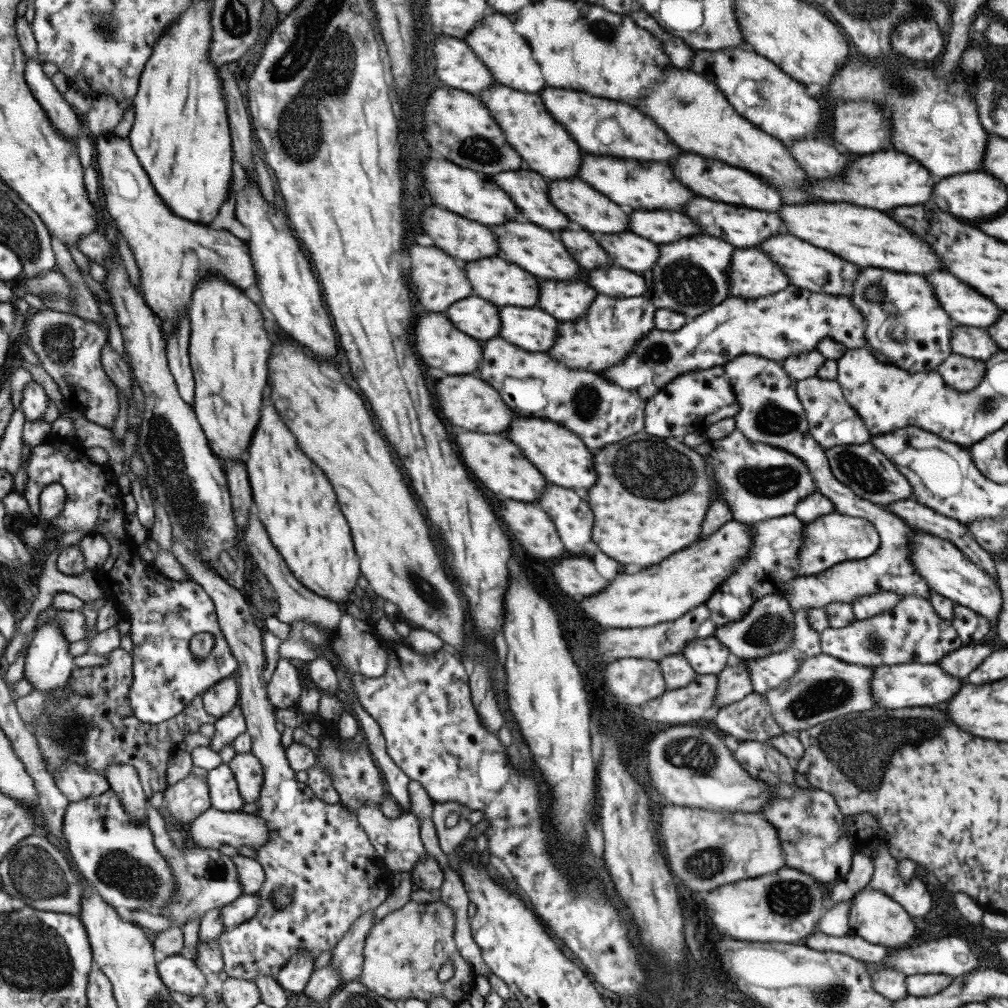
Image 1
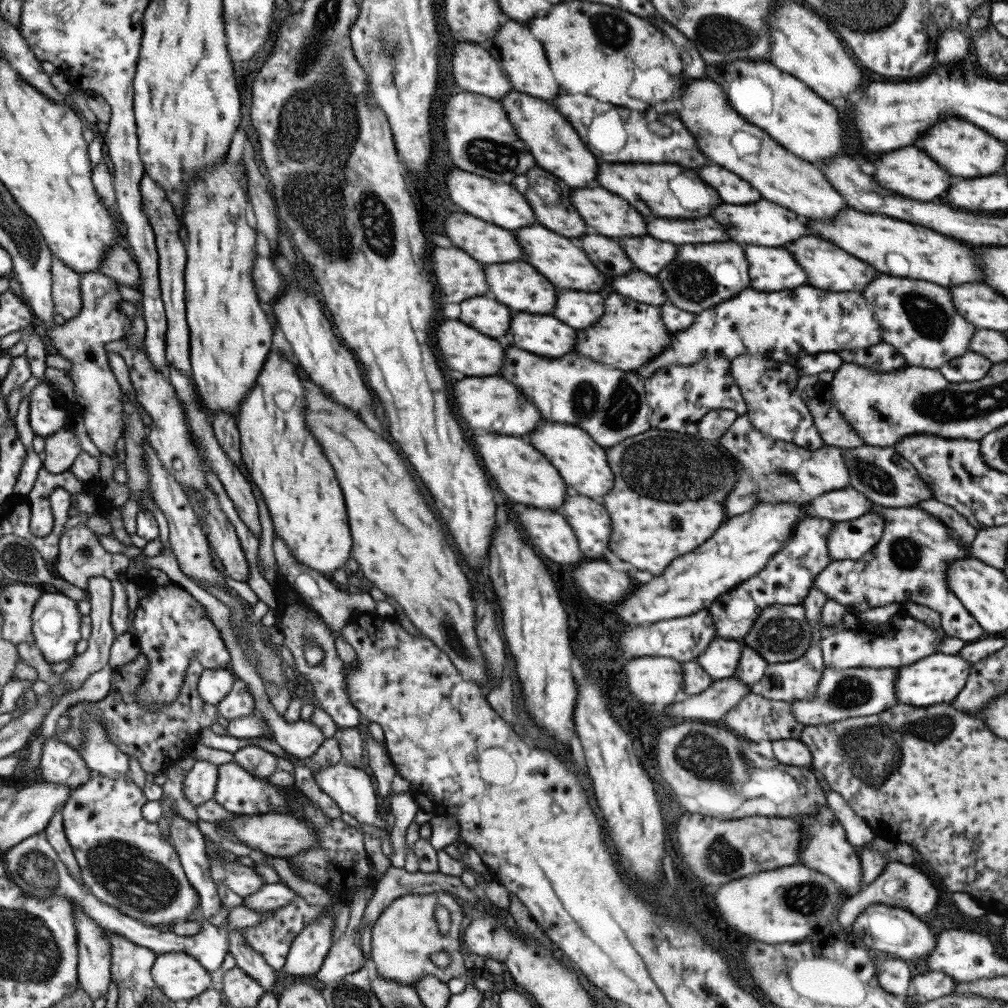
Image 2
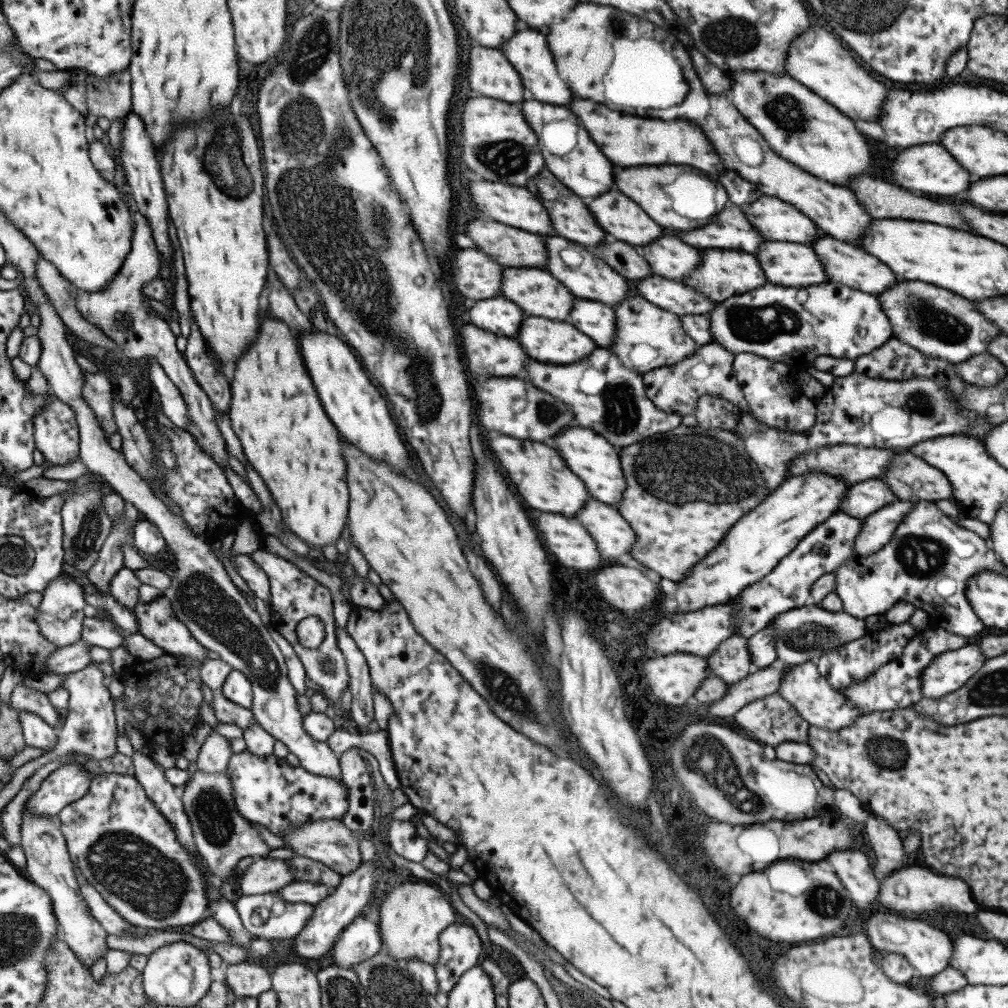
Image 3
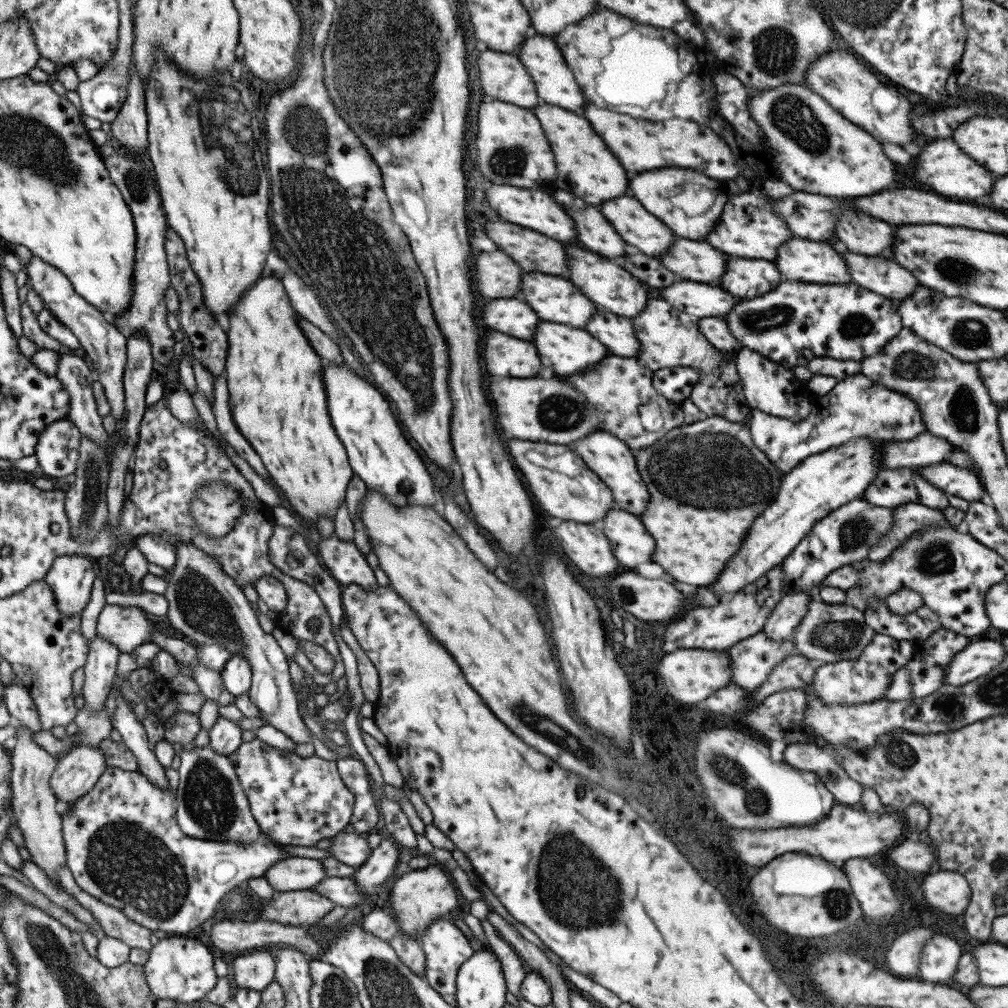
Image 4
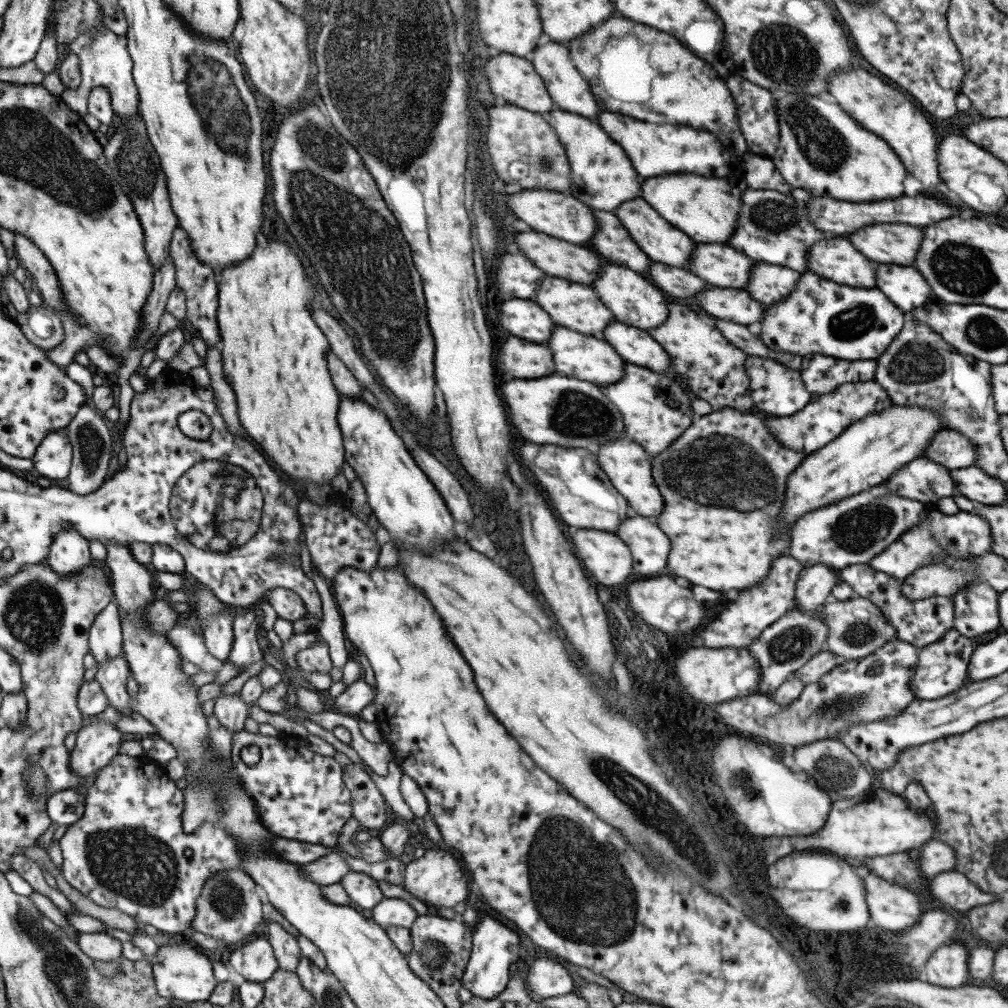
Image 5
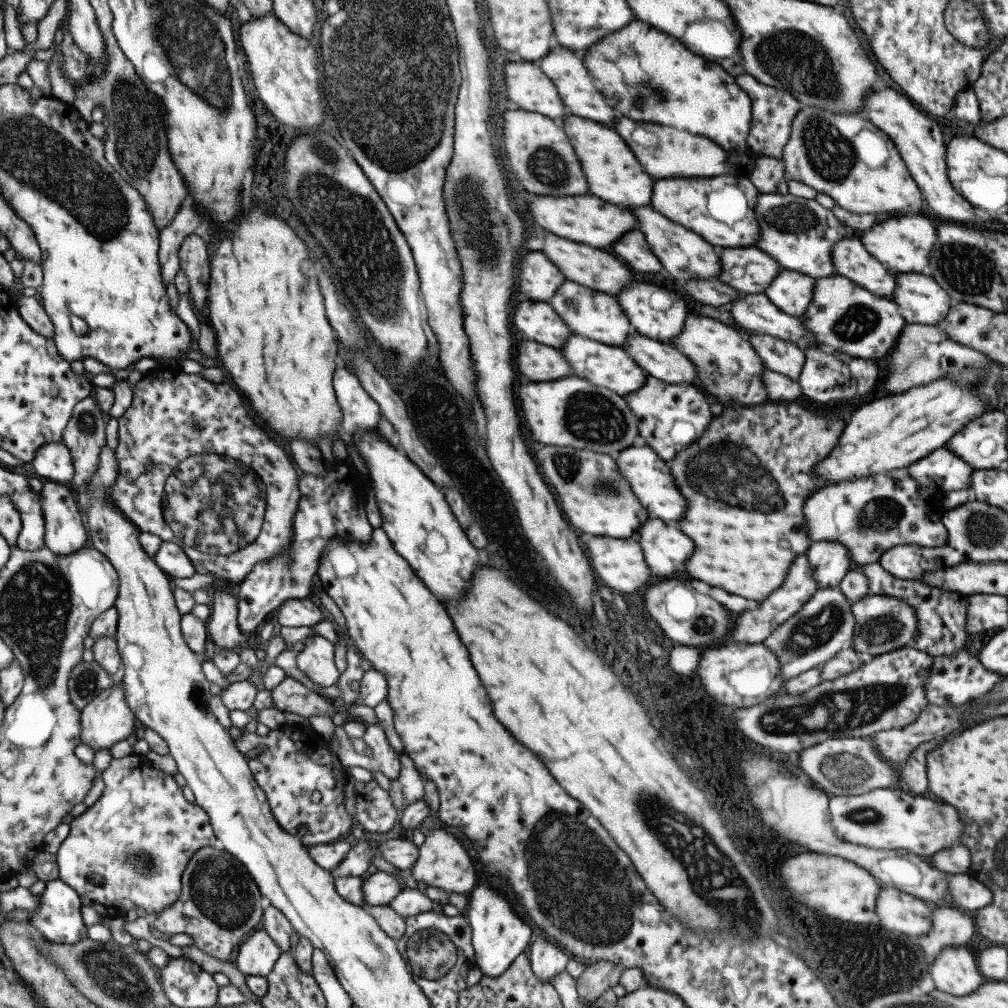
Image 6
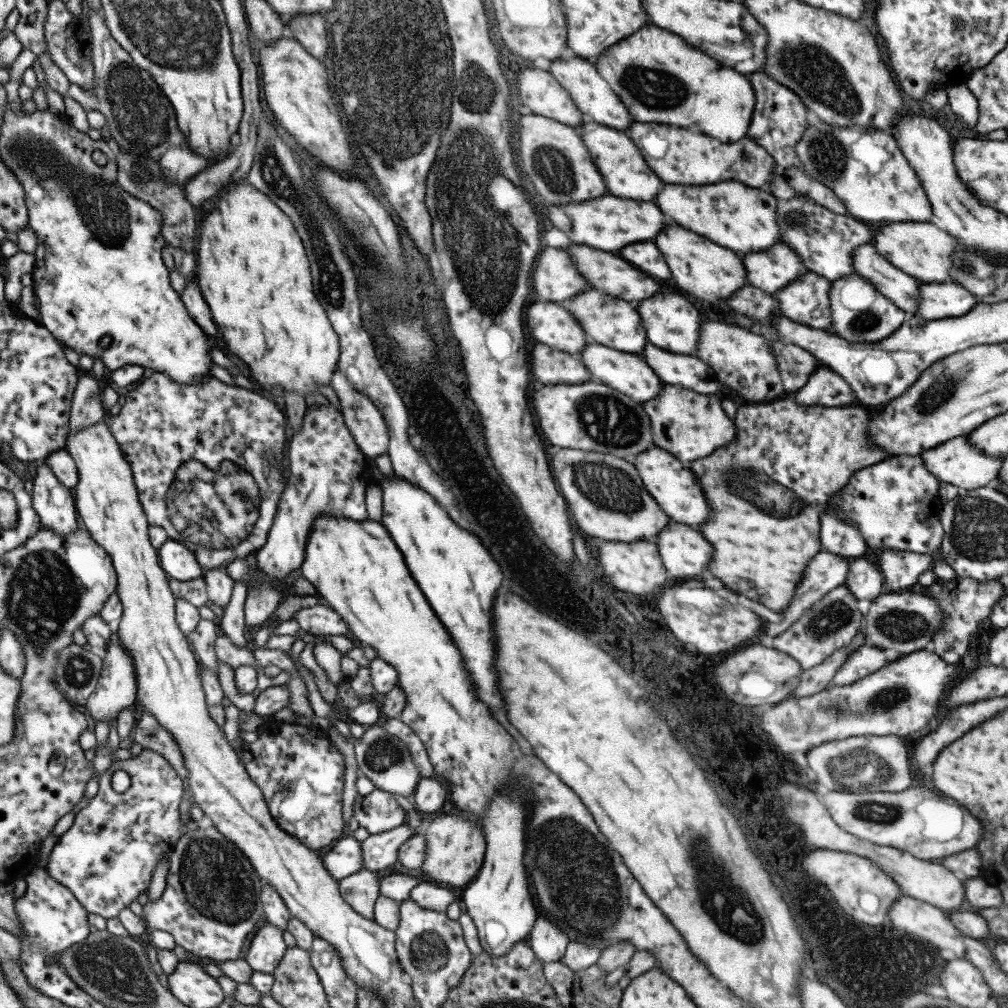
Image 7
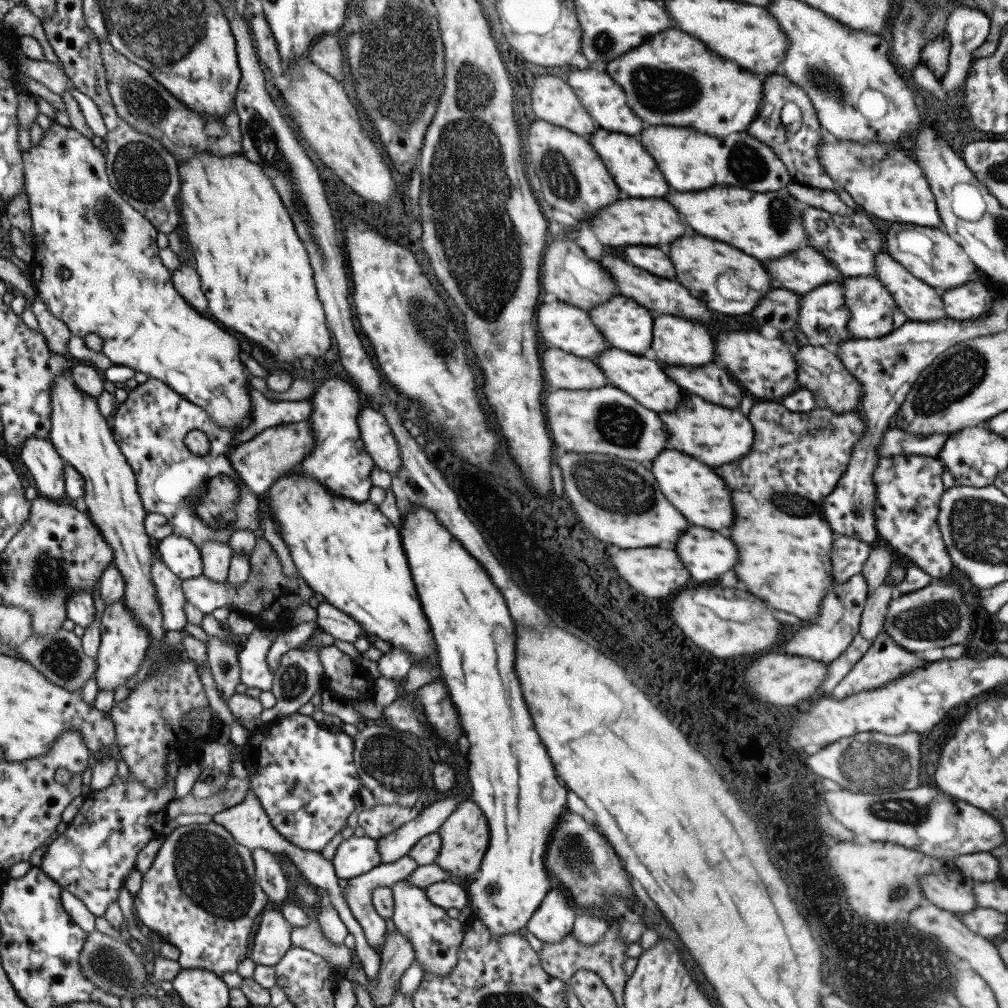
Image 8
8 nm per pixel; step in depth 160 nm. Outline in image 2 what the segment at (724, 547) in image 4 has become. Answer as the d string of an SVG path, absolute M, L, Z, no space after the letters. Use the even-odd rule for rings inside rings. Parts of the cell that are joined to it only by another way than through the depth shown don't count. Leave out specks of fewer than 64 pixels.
M650 428L606 448L605 451L607 464L613 474L613 486L599 501L603 502L611 520L609 550L623 562L629 562L631 566L657 576L675 556L687 554L701 542L705 542L727 518L724 516L723 501L733 488L734 481L739 479L741 468L730 454L723 452L717 445L717 440L710 443L698 436L691 437L683 431ZM665 498L685 500L667 502Z

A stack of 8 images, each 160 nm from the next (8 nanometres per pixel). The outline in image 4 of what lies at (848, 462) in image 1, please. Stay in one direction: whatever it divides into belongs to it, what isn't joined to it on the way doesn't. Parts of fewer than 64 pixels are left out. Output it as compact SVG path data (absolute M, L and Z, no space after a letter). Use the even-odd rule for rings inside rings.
M943 462L913 469L920 474L921 478L942 490L946 495L958 496L969 503L986 500L987 495L979 477L966 468L959 468Z

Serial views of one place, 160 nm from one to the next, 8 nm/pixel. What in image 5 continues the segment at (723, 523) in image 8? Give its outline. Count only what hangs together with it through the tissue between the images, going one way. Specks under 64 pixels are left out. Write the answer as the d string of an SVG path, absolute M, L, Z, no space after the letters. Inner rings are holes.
M619 438L617 441L599 445L594 455L600 469L606 474L613 488L626 500L631 515L659 516L663 500L661 500L661 494L657 492L657 486L651 476L651 456L639 444Z

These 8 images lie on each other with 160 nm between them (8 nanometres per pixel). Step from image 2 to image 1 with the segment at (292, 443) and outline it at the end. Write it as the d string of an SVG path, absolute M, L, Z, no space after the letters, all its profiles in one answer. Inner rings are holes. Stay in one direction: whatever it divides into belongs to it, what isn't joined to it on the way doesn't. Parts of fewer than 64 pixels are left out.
M261 400L259 414L259 422L252 434L243 462L246 466L252 504L256 508L256 517L261 521L270 543L281 556L293 578L317 596L326 598L337 606L343 605L347 603L348 596L356 585L360 570L357 568L357 558L353 554L349 528L339 512L335 494L325 476L321 474L321 470L313 466L313 462L309 462L309 458L305 458L302 450L297 448L295 437L287 432L285 426L281 426L281 420L269 406L269 400Z

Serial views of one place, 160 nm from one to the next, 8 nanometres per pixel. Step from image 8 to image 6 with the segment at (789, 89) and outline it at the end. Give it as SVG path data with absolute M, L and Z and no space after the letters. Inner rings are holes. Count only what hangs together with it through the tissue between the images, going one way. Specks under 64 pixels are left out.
M745 72L735 76L734 81L751 101L750 126L746 139L747 149L751 154L757 153L758 156L780 159L783 147L789 138L793 115L797 114L801 103L788 92L765 86Z

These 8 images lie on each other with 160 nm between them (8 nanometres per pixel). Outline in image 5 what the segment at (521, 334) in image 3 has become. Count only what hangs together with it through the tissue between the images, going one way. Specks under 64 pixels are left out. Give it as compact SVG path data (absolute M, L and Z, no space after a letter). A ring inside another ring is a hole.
M555 326L551 330L551 338L549 338L547 346L553 354L555 372L559 372L559 374L591 382L597 386L617 382L617 379L621 378L623 374L625 362L604 339L593 338L593 335L583 336L573 330Z

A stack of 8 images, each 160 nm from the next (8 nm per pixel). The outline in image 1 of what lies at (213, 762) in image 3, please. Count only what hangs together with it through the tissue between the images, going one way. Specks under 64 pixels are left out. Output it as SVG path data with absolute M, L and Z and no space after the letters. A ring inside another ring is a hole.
M189 773L174 785L167 785L162 793L166 811L174 822L186 827L195 817L210 807L204 775Z

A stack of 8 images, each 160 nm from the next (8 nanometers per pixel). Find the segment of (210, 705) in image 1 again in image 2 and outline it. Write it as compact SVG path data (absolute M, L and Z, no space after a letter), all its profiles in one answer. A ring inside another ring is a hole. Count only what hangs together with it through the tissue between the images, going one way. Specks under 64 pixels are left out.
M204 669L199 676L197 691L199 698L214 707L231 691L235 676L226 669Z

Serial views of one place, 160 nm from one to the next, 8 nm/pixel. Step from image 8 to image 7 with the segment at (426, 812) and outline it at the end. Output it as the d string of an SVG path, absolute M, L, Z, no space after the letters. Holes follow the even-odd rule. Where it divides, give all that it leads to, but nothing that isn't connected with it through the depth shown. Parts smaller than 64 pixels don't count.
M407 825L390 828L373 833L360 842L361 866L363 870L381 871L395 862L397 847L413 834L421 834L424 825L413 831Z

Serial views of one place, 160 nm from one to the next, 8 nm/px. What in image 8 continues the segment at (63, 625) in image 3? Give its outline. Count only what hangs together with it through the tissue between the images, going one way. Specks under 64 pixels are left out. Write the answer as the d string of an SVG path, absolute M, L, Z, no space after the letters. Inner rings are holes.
M28 436L20 449L21 462L32 476L37 496L53 503L66 502L64 494L64 460L48 439Z

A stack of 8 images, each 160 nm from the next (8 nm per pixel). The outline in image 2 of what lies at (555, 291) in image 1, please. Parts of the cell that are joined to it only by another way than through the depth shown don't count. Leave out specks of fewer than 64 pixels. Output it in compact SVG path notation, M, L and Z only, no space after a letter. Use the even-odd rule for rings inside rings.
M557 290L553 316L575 330L583 330L601 316L603 301L598 292Z

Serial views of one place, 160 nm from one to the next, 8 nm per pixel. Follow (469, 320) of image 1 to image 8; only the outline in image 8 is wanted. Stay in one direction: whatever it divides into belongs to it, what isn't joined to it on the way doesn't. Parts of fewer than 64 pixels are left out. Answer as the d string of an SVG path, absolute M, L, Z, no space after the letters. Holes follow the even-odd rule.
M556 300L537 306L534 320L539 338L545 340L549 346L555 346L563 352L569 352L579 358L589 358L589 356L595 356L605 349L604 336L595 328L594 324L591 324L591 319L585 310L573 308L567 303Z

